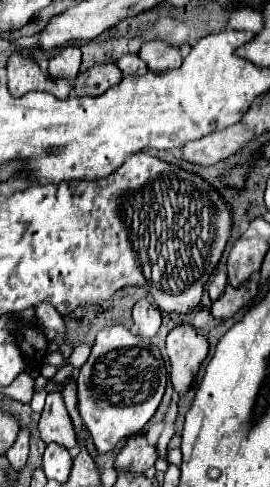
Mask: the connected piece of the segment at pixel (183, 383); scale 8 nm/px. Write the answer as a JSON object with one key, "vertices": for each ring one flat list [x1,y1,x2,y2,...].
{"vertices":[[182,323,168,333,166,351,170,357,170,379,174,391,186,393,208,355,208,341,194,325]]}

